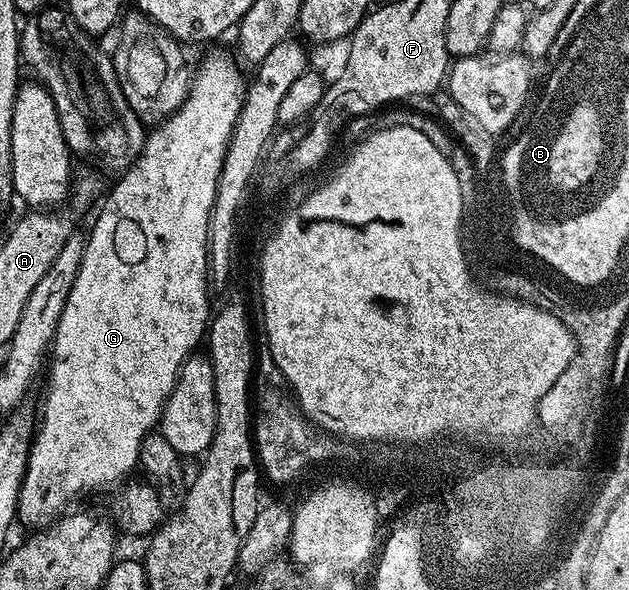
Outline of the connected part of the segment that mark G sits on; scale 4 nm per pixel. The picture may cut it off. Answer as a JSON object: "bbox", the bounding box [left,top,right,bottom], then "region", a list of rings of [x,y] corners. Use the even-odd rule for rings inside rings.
{"bbox":[17,51,247,529],"region":[[[209,51],[205,55],[205,60],[198,65],[197,71],[192,72],[191,82],[189,84],[189,95],[183,101],[183,105],[178,111],[173,114],[164,123],[154,126],[152,130],[146,134],[145,144],[141,150],[140,155],[137,156],[136,161],[128,167],[124,172],[120,174],[117,184],[113,188],[108,188],[107,194],[104,196],[103,202],[100,204],[101,212],[97,215],[97,220],[93,223],[93,228],[90,229],[89,235],[85,239],[85,252],[83,253],[83,261],[79,265],[79,273],[75,277],[75,285],[71,285],[71,293],[67,297],[67,305],[63,305],[63,313],[59,317],[59,325],[57,326],[57,332],[53,334],[53,341],[51,344],[51,357],[53,353],[53,360],[48,360],[47,369],[49,365],[49,384],[45,387],[45,404],[41,407],[41,415],[39,411],[39,422],[35,427],[35,434],[33,436],[33,444],[29,447],[29,460],[25,465],[25,476],[21,481],[21,492],[19,493],[19,499],[17,501],[17,519],[20,522],[25,522],[27,526],[33,527],[29,529],[45,529],[50,526],[66,510],[65,506],[68,505],[72,499],[77,499],[80,495],[89,495],[92,491],[101,491],[104,487],[109,487],[112,483],[117,483],[129,470],[138,466],[138,459],[140,457],[140,446],[143,445],[143,439],[149,435],[150,432],[158,426],[161,418],[161,411],[165,407],[165,403],[169,400],[169,395],[175,389],[177,384],[177,378],[181,372],[181,367],[185,363],[186,359],[190,355],[194,354],[198,350],[197,342],[204,340],[207,335],[207,328],[211,323],[211,310],[209,311],[209,287],[211,288],[211,276],[209,274],[209,218],[213,212],[213,206],[215,205],[215,193],[217,192],[217,182],[219,181],[219,173],[223,169],[223,157],[227,153],[229,148],[229,138],[231,133],[235,129],[235,121],[239,117],[241,112],[241,106],[245,100],[245,88],[247,86],[246,76],[241,76],[242,68],[239,66],[238,60],[234,58],[232,54],[228,55],[225,51]]]}

